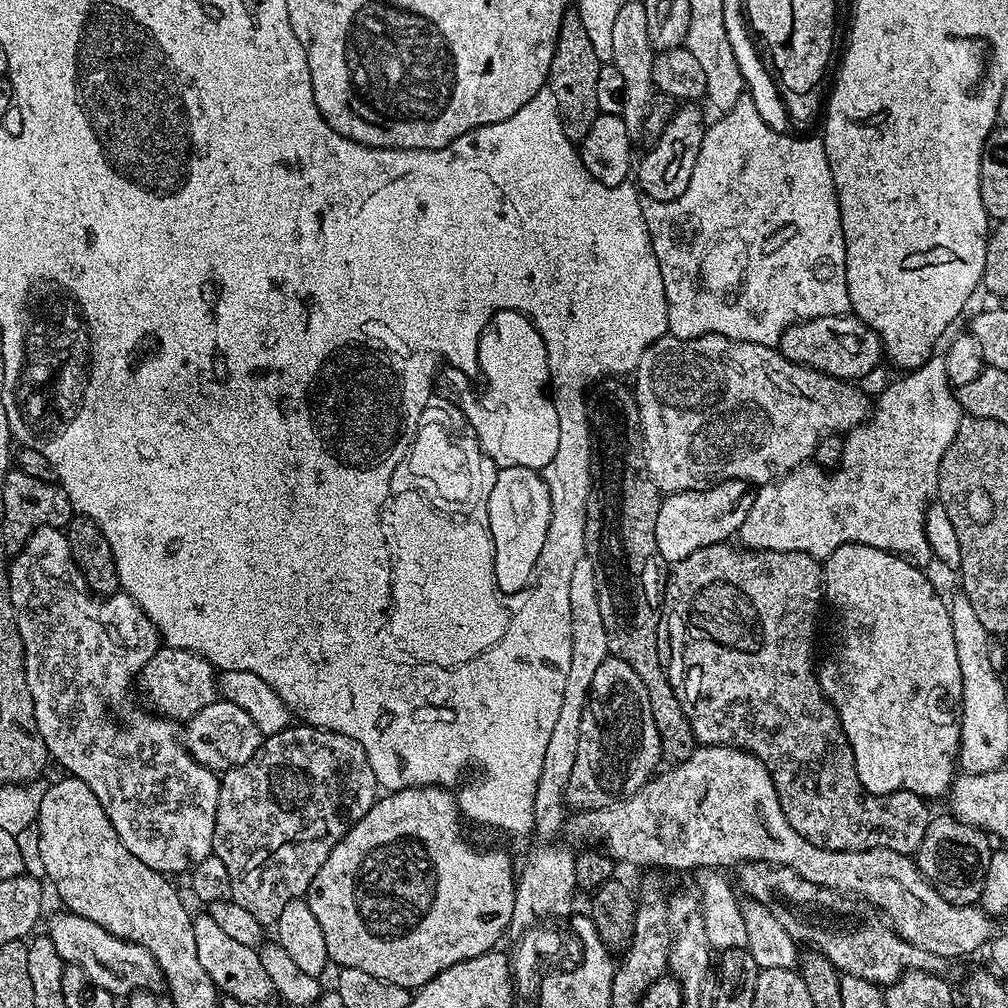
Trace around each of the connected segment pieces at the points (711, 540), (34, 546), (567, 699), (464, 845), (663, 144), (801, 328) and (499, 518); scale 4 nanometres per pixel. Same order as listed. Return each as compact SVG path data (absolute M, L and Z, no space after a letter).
M724 480L711 488L665 495L660 501L658 522L654 522L654 538L658 542L661 561L675 562L682 558L690 558L694 550L702 550L707 544L722 544L726 538L735 537L742 522L746 522L751 505L752 496L747 480Z
M39 528L20 547L20 551L11 557L8 577L10 578L10 602L14 602L14 610L18 618L18 634L22 634L26 686L30 686L30 698L34 698L34 718L38 722L38 734L42 734L42 742L48 747L49 757L55 763L57 760L65 768L63 771L67 775L77 776L82 782L86 782L86 786L90 786L90 790L94 790L94 798L102 802L102 810L106 810L108 823L114 826L118 838L122 838L122 846L126 846L126 850L130 850L130 854L134 854L138 862L146 862L146 866L165 874L191 873L192 869L198 866L198 862L202 862L214 852L212 839L218 814L220 776L199 764L188 753L181 729L173 721L155 715L143 707L140 709L134 701L128 700L128 695L134 692L134 685L137 683L142 666L146 666L146 662L150 662L150 658L154 658L154 654L162 647L160 634L150 622L147 611L142 606L138 606L138 602L134 602L134 598L130 598L123 590L114 596L105 596L103 599L89 590L86 578L80 573L70 554L68 537L59 528Z
M587 559L578 561L570 574L570 670L566 673L566 690L562 690L562 707L558 710L558 722L546 745L546 759L542 762L542 778L538 780L534 798L534 832L540 836L561 835L566 824L564 791L570 782L570 770L574 770L574 758L578 755L578 734L582 734L582 714L590 694L590 682L598 666L609 656L606 642L606 626L602 626L602 610L598 606L598 578L594 578L594 566Z
M403 788L397 792L388 792L381 795L373 808L366 813L366 815L360 819L353 826L353 828L345 834L338 846L334 846L334 850L330 850L330 854L326 858L326 862L322 862L322 870L318 870L318 874L314 874L314 882L310 882L308 891L306 893L306 899L310 910L314 910L314 918L318 918L318 926L322 926L322 934L326 937L326 950L328 951L328 959L333 965L340 968L353 968L354 970L366 970L366 974L374 974L374 978L382 978L386 982L394 982L398 986L407 988L409 990L419 990L424 987L425 984L431 982L438 974L442 974L442 970L446 970L450 966L454 966L458 962L463 960L469 960L470 958L478 958L484 952L491 952L497 947L496 944L500 940L500 935L503 937L508 931L508 923L510 918L514 914L514 898L516 897L516 882L517 877L514 875L514 868L512 872L512 860L504 852L479 852L466 837L460 833L460 820L462 821L462 813L459 806L456 804L455 795L447 788Z
M692 102L677 108L680 109L665 122L656 145L641 158L640 164L638 160L638 167L634 172L634 180L639 191L647 199L658 202L670 202L686 194L686 186L690 186L690 174L694 174L694 162L698 162L698 154L702 150L702 138L706 127L703 110Z
M823 316L813 320L802 320L792 324L782 334L778 350L787 360L825 372L839 380L860 382L863 376L868 376L880 364L880 356L885 355L880 335L872 328L867 328L857 316Z
M504 472L496 492L492 492L492 532L496 532L496 572L500 572L500 584L504 588L520 588L532 572L532 560L542 554L542 542L546 542L546 530L550 530L551 514L548 512L550 492L544 492L544 484L532 476L532 472Z

